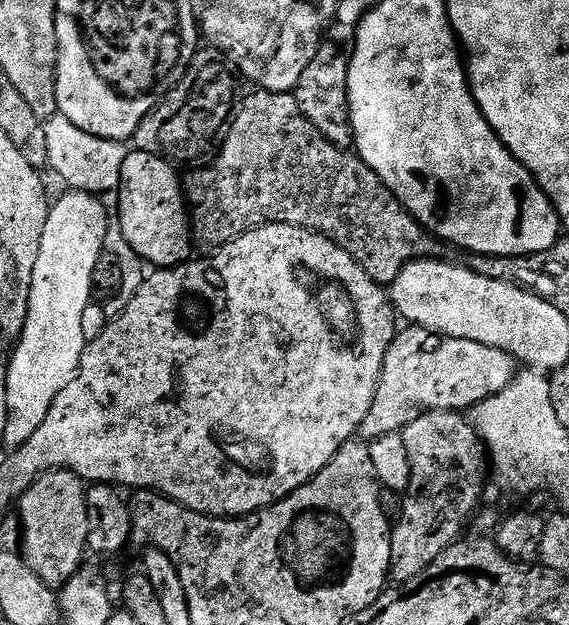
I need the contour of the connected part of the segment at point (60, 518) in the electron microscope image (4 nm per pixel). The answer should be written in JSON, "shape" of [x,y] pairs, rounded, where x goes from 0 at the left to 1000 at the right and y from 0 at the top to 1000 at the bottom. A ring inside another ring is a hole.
{"shape":[[[93,750],[88,757],[70,757],[69,765],[40,787],[30,803],[30,821],[40,832],[40,878],[37,888],[47,904],[86,939],[109,939],[141,915],[146,885],[155,883],[156,818],[153,816],[155,778],[144,763],[123,750]]]}

